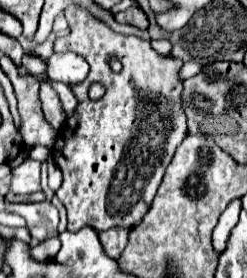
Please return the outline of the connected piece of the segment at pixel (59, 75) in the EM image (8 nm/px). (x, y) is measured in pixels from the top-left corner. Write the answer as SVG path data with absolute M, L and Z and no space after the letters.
M54 53L48 59L48 77L64 85L78 85L88 75L88 63L76 53Z

